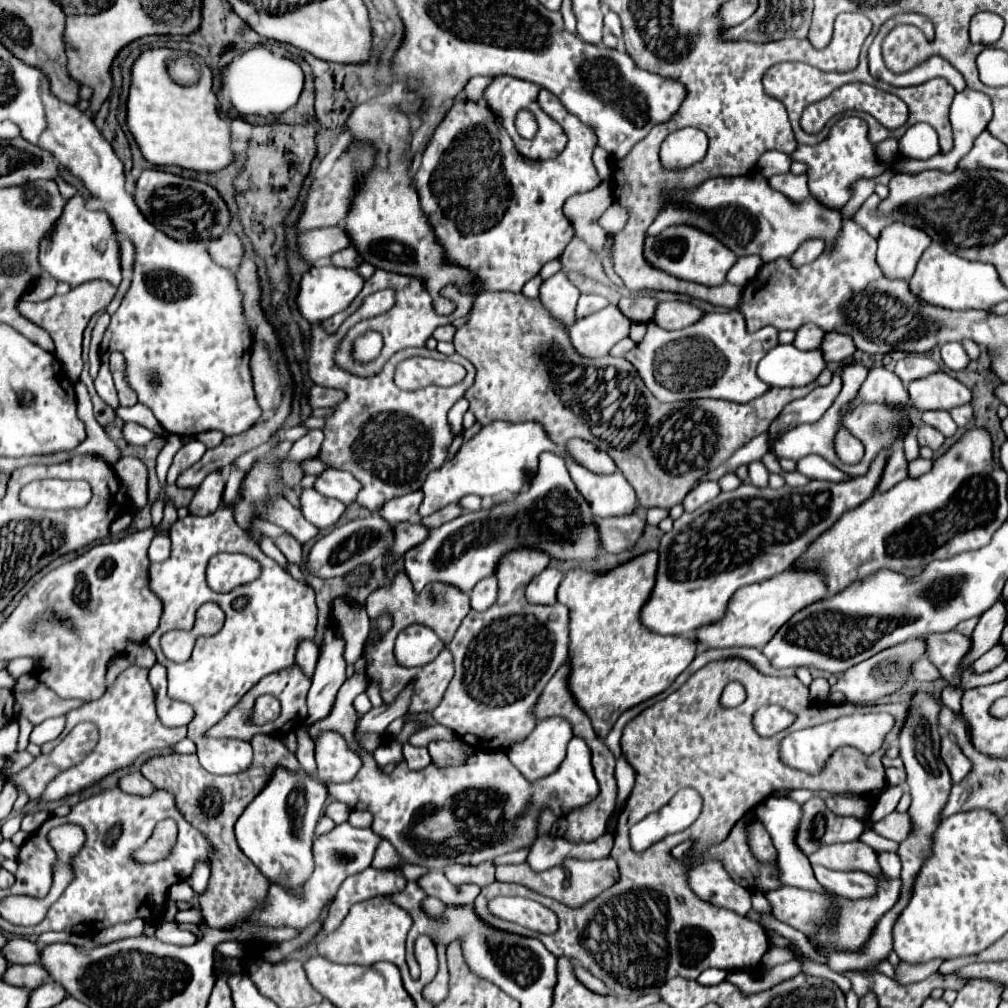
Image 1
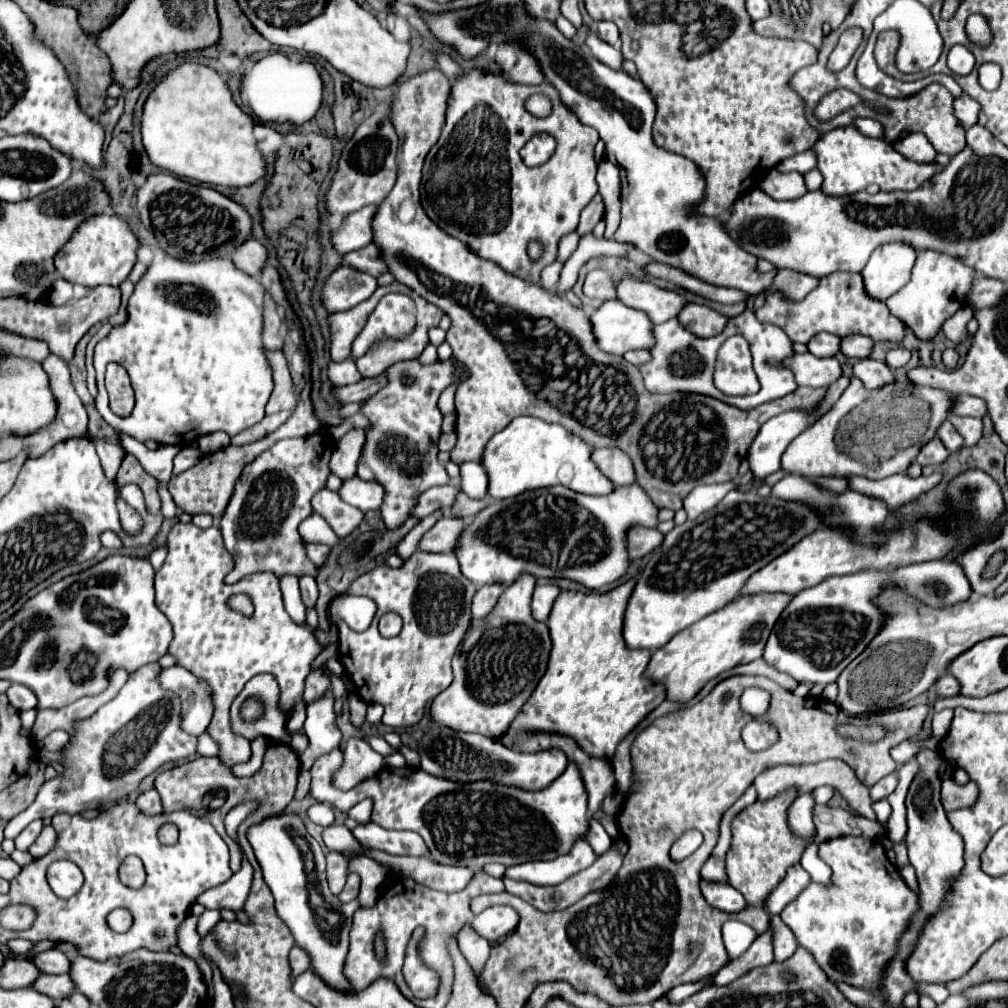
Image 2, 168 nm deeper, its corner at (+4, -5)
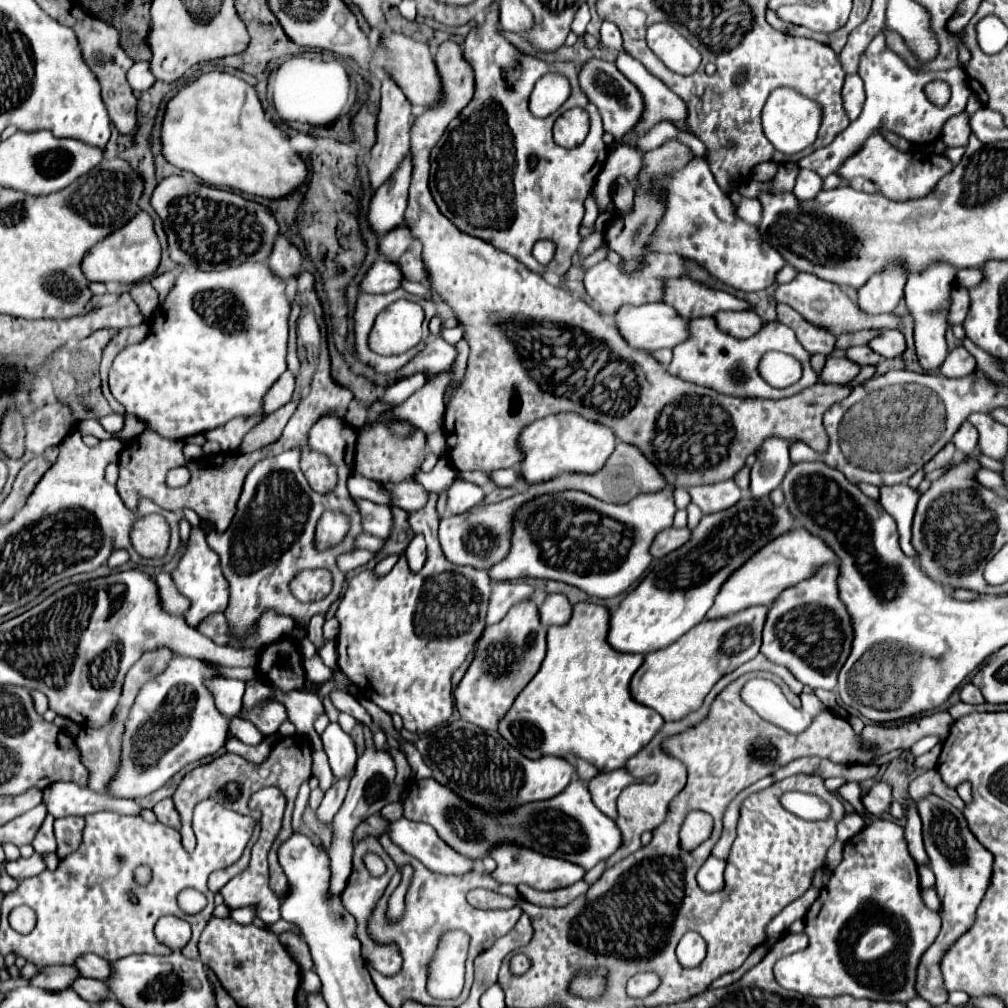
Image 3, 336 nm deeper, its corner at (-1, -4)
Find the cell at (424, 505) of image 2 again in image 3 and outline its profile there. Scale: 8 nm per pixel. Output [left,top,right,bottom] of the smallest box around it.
[447,481,485,513]

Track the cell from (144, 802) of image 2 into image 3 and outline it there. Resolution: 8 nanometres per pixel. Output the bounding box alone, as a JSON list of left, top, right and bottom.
[153,799,181,829]

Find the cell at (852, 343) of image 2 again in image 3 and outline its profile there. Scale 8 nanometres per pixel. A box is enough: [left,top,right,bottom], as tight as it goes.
[869,329,907,359]

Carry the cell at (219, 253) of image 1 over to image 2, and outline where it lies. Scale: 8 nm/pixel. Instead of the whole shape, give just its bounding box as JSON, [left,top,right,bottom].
[232,238,266,278]

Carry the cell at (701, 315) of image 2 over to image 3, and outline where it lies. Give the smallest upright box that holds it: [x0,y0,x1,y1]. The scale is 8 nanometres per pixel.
[715,311,763,339]

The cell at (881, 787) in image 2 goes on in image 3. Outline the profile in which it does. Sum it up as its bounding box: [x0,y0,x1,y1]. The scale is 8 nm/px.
[863,781,891,817]

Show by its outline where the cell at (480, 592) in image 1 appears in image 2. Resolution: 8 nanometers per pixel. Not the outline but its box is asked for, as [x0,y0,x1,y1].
[472,584,502,618]

